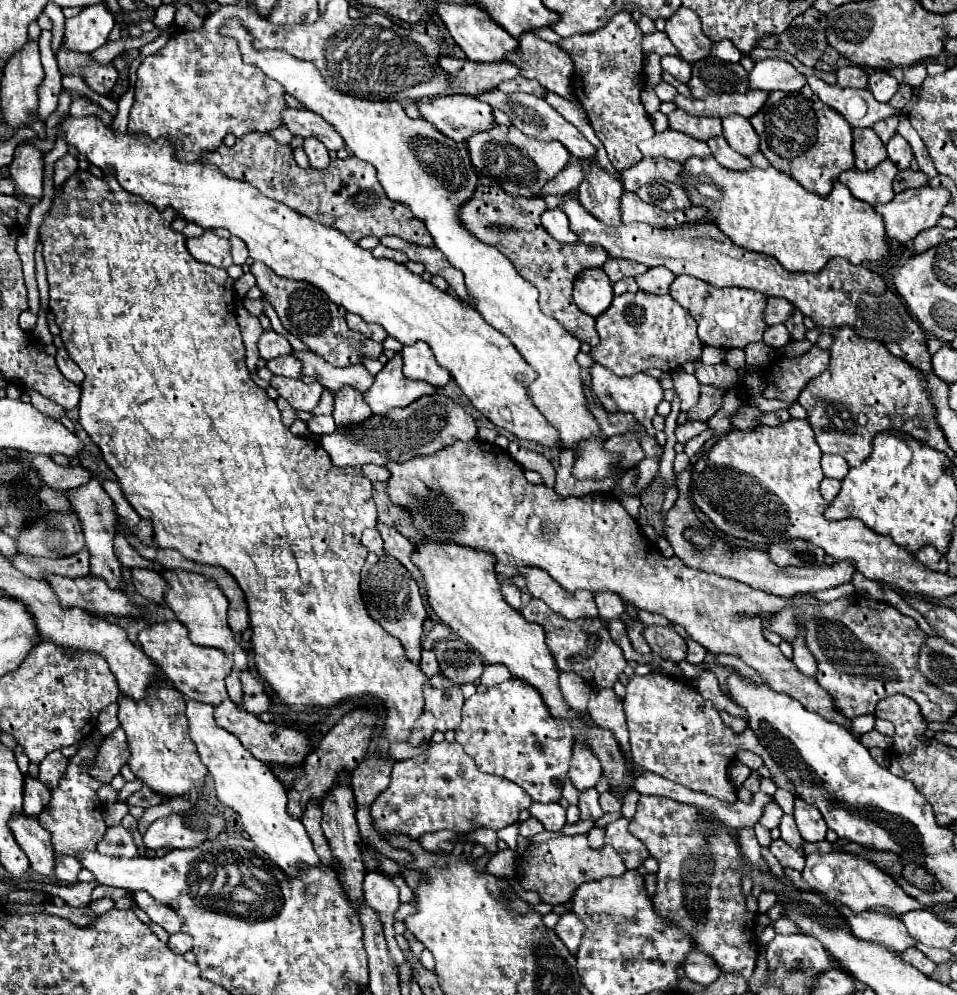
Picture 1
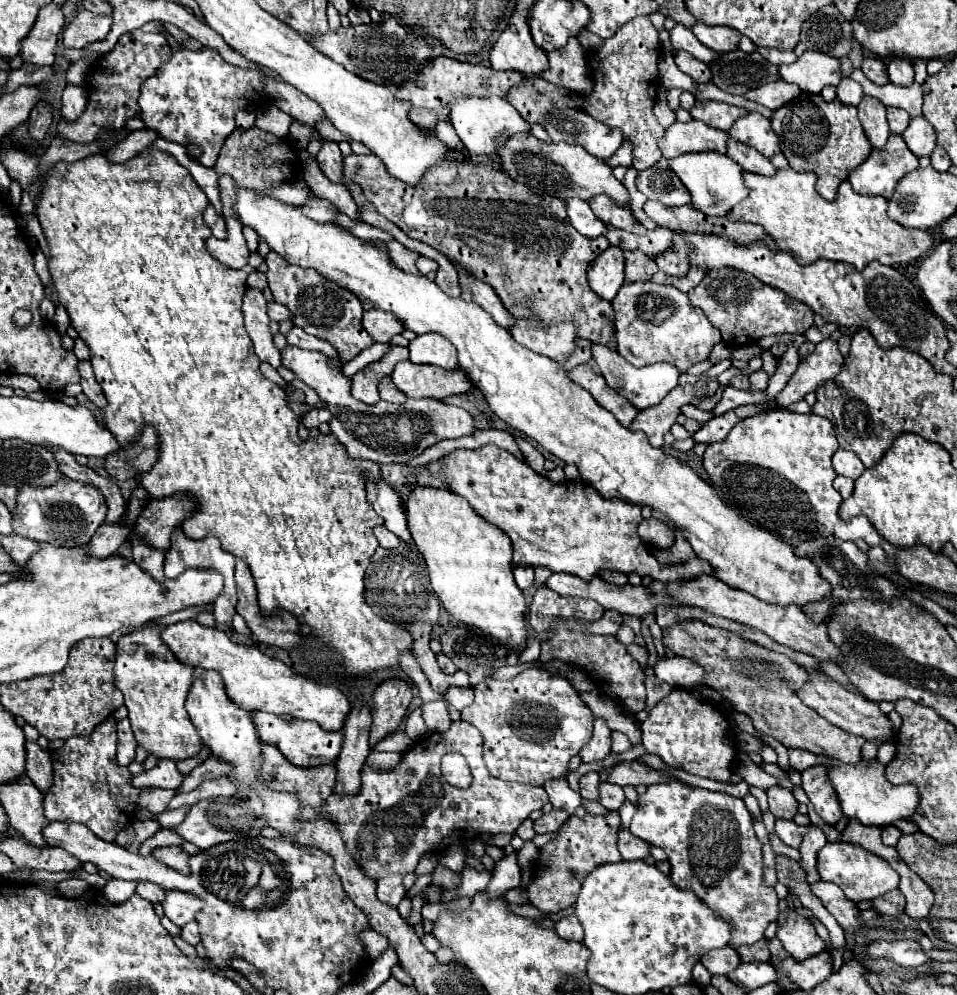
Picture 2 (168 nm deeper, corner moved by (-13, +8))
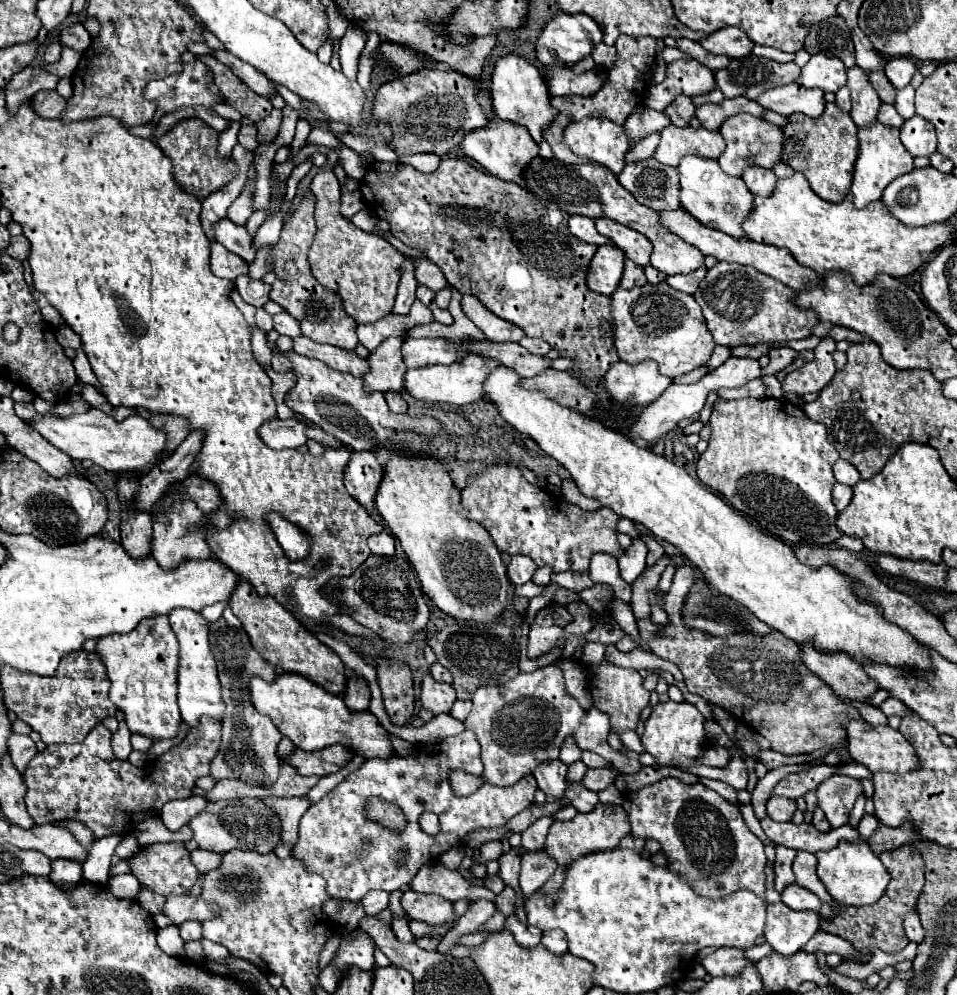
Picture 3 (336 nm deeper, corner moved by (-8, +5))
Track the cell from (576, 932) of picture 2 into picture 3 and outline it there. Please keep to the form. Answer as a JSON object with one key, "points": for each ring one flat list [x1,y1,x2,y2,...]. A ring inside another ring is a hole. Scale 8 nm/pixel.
{"points":[[546,930,542,934,542,944,554,954,566,954,568,952,566,934,562,934,562,930]]}

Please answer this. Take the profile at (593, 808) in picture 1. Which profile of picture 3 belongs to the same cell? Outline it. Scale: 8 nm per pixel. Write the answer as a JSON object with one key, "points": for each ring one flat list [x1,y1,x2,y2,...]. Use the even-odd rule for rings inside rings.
{"points":[[582,760,574,762,572,766,568,766,568,782,582,782,584,774,586,774,586,764]]}

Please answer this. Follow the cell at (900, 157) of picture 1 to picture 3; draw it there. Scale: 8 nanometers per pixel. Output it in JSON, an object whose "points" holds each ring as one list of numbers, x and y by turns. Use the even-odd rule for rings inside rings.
{"points":[[912,116,902,124,900,140,914,158,930,156,932,152,936,152,936,132,932,124,920,116]]}

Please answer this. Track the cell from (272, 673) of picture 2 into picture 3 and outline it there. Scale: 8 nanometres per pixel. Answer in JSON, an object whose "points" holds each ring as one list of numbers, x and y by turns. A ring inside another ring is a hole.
{"points":[[278,672,272,682,250,676,250,702,260,712,274,720,282,734,286,734,302,750,320,750,330,744,352,744,354,752,368,758,390,758,392,744,388,732,376,722,370,712,350,712,342,698,326,692,322,686,310,682,300,674]]}

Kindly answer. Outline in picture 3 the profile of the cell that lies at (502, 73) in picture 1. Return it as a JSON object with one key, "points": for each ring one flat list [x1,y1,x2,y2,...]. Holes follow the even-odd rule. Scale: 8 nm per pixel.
{"points":[[422,68,382,84,374,102,374,120,388,120,392,124,394,138,390,146,398,156,416,152,434,152,442,156,462,142,466,130,488,124,488,116,478,102,476,82,456,74,452,68]]}

